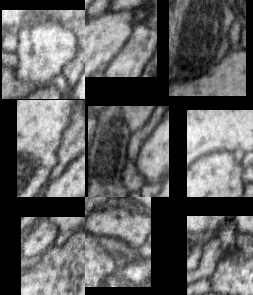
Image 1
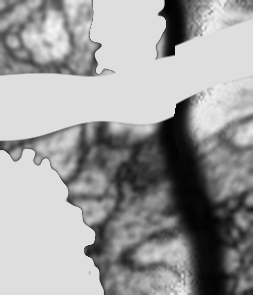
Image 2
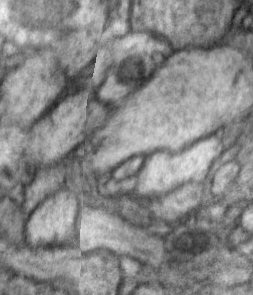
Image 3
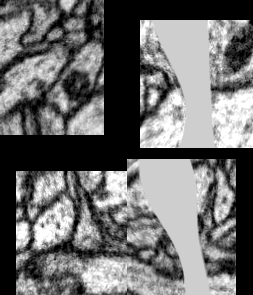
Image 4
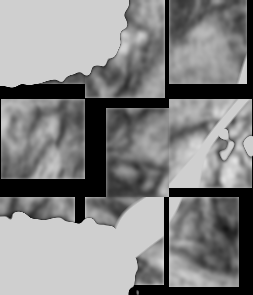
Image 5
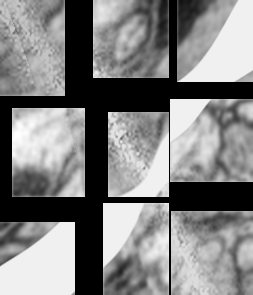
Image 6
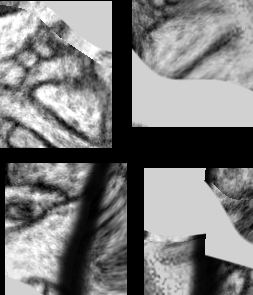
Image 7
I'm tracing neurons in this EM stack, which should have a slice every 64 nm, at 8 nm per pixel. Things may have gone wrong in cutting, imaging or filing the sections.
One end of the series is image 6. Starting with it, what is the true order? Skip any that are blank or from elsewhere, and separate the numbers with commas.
6, 2, 1, 5, 4, 3, 7

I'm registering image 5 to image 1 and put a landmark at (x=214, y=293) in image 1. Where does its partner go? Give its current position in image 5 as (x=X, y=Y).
(x=208, y=270)

